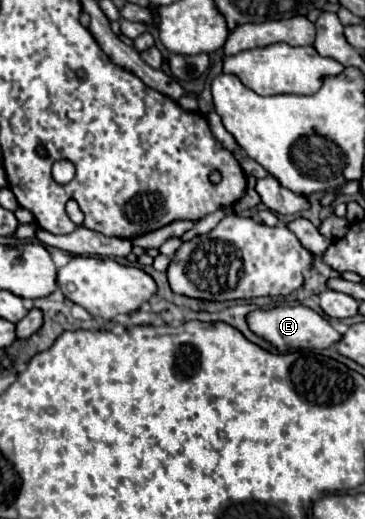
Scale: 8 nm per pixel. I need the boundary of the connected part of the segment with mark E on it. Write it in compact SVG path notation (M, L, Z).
M277 306L271 310L253 310L245 316L247 326L253 334L265 338L281 352L291 350L307 350L307 348L331 348L335 340L339 340L339 332L331 328L331 324L321 318L317 312L305 306Z

